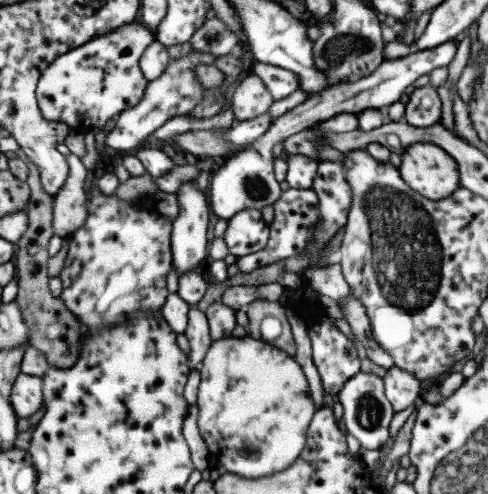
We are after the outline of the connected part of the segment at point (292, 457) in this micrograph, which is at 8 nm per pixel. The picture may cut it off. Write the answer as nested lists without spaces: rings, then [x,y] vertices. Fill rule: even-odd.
[[[250,334],[244,337],[234,337],[233,335],[227,336],[222,340],[214,341],[214,344],[210,346],[206,358],[202,360],[200,366],[201,380],[198,386],[198,398],[197,403],[198,408],[200,408],[200,432],[204,435],[204,438],[208,441],[208,446],[210,450],[214,450],[216,454],[222,454],[232,460],[226,460],[224,466],[230,473],[236,473],[244,475],[246,478],[264,478],[276,474],[276,472],[282,472],[286,468],[290,468],[298,458],[302,457],[304,454],[304,448],[306,448],[307,430],[312,420],[313,414],[318,410],[314,397],[310,391],[310,383],[307,381],[307,377],[304,374],[304,367],[293,357],[288,354],[287,350],[282,350],[282,348],[270,343],[264,342],[263,339],[258,339],[252,337]]]

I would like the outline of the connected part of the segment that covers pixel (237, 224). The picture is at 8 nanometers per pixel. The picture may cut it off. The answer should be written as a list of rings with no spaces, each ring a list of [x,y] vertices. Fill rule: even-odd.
[[[250,208],[229,220],[225,232],[231,254],[237,258],[265,250],[272,236],[271,223],[264,220],[262,210]]]

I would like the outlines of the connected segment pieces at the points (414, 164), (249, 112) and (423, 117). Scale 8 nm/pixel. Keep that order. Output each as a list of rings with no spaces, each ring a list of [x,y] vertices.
[[[432,143],[411,144],[402,154],[400,176],[412,190],[430,200],[443,200],[452,196],[459,187],[459,167],[447,150]]]
[[[246,75],[234,89],[230,100],[236,113],[235,125],[268,114],[274,102],[276,99],[260,75]]]
[[[430,84],[415,88],[405,104],[405,117],[408,124],[415,127],[431,127],[440,122],[442,102],[436,88]]]

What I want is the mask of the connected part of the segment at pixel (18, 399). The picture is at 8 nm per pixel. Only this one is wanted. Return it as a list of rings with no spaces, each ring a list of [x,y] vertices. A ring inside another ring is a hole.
[[[22,373],[13,390],[13,403],[18,416],[30,418],[45,405],[45,379],[40,375]]]

